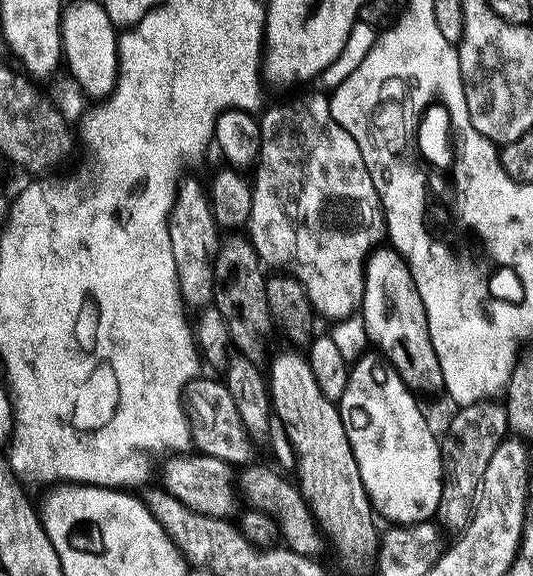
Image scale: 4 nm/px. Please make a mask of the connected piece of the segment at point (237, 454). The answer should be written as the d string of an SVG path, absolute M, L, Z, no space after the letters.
M199 375L195 380L189 381L182 400L193 437L193 445L200 454L223 459L234 467L246 466L254 460L252 459L254 438L243 427L235 401L222 380L207 379L205 375Z

